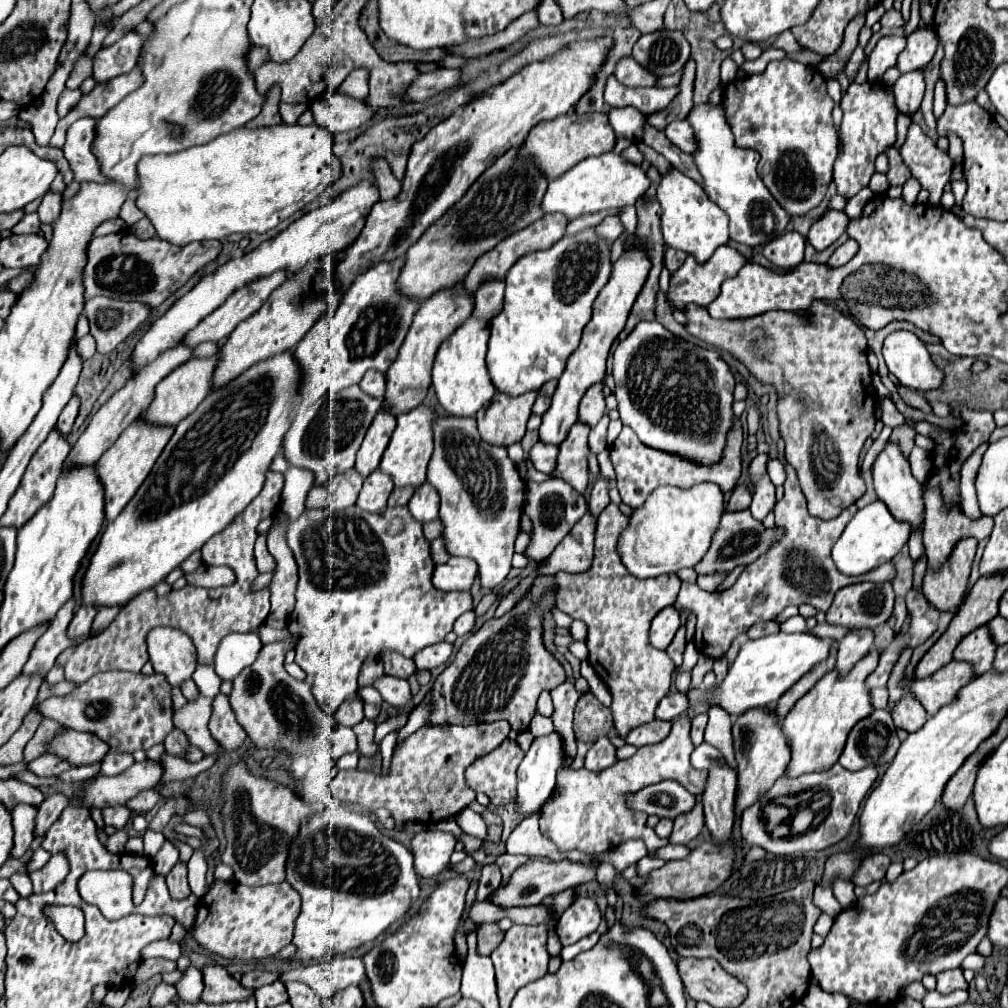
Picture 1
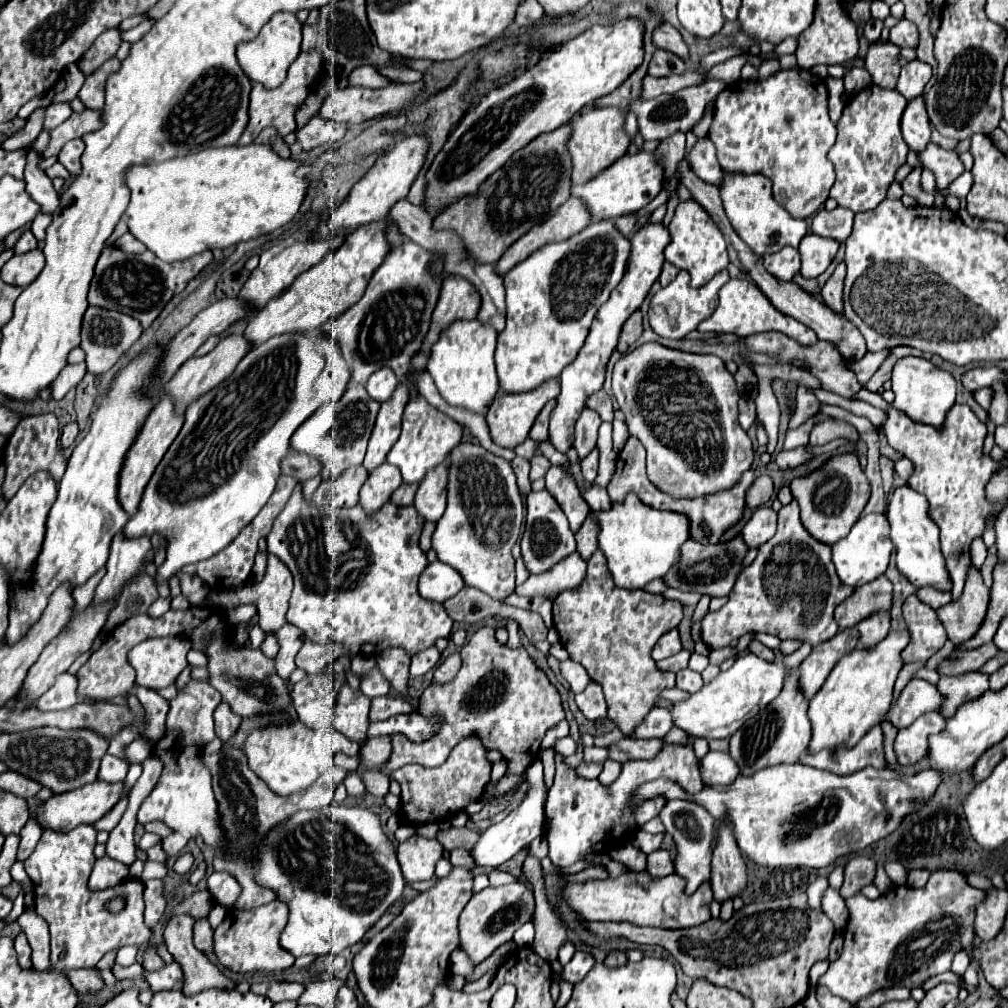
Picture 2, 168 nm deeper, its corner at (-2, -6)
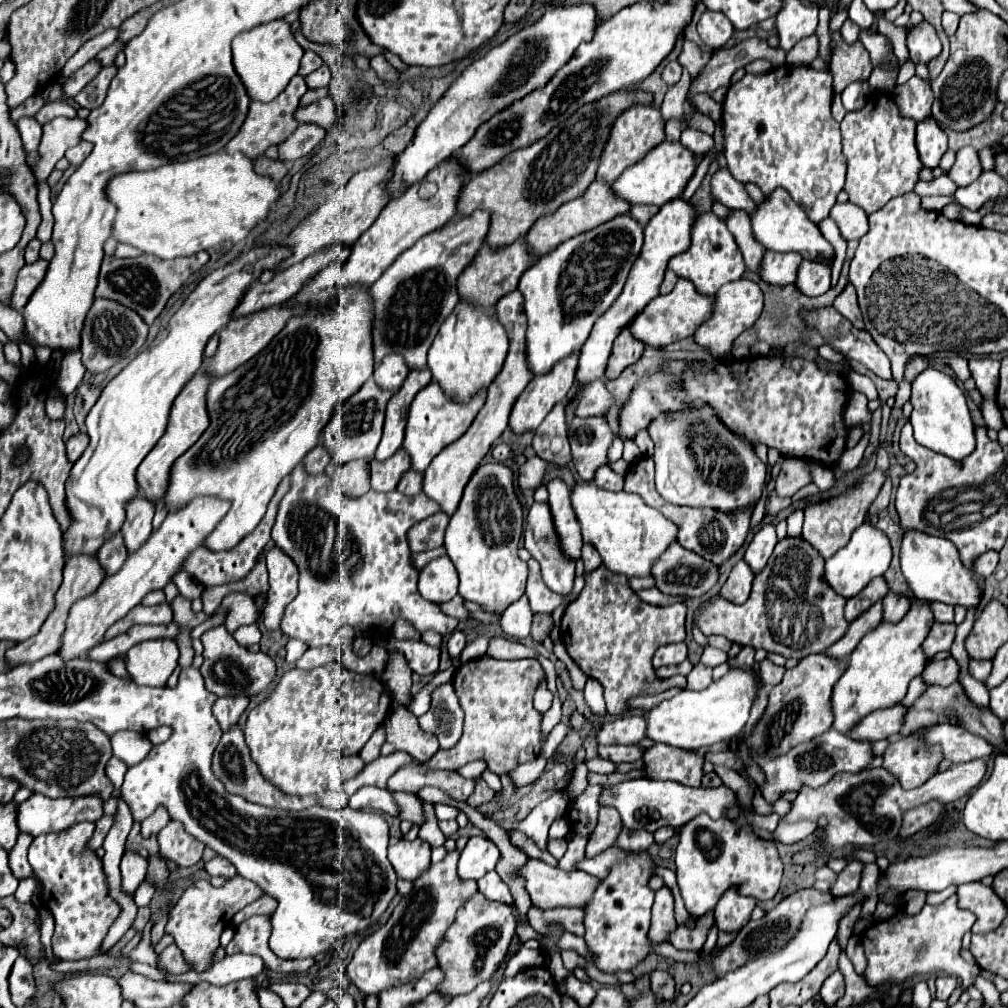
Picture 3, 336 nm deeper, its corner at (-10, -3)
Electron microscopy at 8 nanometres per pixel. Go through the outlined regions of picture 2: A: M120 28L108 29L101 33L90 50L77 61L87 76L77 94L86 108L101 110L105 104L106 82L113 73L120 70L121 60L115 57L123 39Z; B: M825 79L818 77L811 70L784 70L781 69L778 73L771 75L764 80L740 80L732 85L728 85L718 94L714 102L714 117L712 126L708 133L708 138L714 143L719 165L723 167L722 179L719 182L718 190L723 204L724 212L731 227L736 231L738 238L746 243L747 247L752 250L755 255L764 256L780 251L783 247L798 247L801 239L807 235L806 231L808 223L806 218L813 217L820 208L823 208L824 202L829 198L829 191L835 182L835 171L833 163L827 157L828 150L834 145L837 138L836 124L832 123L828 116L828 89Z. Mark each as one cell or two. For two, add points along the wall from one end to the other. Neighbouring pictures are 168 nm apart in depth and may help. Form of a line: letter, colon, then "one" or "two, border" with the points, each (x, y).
A: two, border (114, 57), (105, 60), (87, 76)
B: two, border (723, 170), (761, 172), (771, 183), (773, 198), (794, 217), (804, 219)

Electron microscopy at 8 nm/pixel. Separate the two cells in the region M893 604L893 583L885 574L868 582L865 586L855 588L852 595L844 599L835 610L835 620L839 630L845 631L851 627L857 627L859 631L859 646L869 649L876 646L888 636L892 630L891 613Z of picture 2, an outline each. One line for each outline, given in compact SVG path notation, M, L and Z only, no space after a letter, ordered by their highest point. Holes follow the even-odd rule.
M885 574L855 588L852 595L844 599L835 610L835 620L839 630L857 627L863 619L882 611L889 612L893 604L893 583Z
M882 611L879 614L870 615L870 618L863 619L857 625L859 646L865 649L876 646L888 636L892 628L890 612Z

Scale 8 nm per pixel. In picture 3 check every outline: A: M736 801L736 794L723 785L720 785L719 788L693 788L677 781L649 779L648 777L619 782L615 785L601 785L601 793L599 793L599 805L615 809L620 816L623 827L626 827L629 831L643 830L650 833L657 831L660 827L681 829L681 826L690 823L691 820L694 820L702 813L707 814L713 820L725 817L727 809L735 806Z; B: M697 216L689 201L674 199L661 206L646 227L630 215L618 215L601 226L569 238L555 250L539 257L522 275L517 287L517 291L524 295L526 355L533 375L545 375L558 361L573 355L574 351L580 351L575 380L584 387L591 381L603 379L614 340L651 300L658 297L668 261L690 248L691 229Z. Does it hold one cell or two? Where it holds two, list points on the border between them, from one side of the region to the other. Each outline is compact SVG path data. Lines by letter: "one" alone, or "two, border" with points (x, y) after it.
A: one
B: two, border (645, 227), (640, 251), (628, 272), (620, 294), (595, 320), (580, 351)

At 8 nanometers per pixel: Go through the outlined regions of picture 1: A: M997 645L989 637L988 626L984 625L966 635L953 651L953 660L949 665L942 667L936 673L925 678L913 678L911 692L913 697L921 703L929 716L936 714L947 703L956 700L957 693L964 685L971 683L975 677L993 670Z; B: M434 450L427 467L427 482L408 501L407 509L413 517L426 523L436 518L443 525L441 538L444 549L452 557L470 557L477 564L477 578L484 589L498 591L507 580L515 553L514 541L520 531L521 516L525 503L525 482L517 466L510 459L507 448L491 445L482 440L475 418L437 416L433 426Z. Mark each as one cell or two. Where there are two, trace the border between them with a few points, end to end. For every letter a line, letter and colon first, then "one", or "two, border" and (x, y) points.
A: two, border (952, 660), (968, 662), (972, 666), (975, 676)
B: two, border (426, 482), (435, 489), (439, 497), (438, 517)

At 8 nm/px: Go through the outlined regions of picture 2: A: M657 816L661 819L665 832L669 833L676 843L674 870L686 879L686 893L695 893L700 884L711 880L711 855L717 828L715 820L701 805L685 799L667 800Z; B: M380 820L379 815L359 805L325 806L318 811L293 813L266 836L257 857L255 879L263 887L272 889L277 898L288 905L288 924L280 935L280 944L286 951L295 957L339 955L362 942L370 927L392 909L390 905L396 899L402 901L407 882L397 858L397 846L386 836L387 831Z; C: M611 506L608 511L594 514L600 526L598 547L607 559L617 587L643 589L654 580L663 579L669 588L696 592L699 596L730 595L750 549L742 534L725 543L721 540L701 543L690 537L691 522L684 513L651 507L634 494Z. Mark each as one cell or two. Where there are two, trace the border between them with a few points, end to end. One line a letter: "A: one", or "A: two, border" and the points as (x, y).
A: one
B: one
C: two, border (690, 539), (681, 546), (680, 557), (677, 563), (663, 578)

